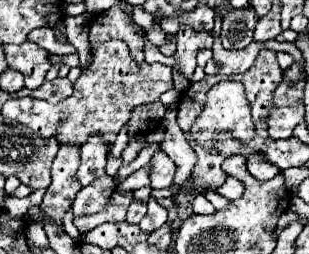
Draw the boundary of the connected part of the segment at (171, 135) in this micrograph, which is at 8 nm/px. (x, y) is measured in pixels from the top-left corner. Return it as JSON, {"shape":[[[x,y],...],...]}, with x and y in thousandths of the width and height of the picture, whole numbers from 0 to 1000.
{"shape":[[[573,402],[553,409],[534,441],[534,512],[540,535],[521,559],[521,591],[540,598],[540,614],[566,638],[570,677],[560,705],[560,768],[557,783],[570,791],[576,768],[576,728],[592,724],[618,689],[618,669],[631,654],[631,598],[612,567],[612,551],[599,543],[599,528],[586,520],[586,504],[566,480],[573,457]]]}

